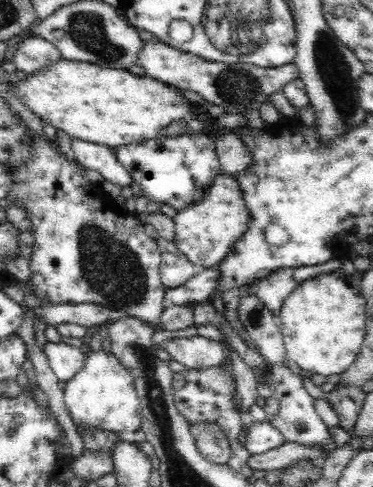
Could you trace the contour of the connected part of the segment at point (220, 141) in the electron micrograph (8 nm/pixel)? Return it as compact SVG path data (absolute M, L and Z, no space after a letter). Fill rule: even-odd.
M226 129L226 132L220 134L216 142L215 153L226 173L234 175L249 164L251 157L246 146L235 133L231 133L231 129Z

